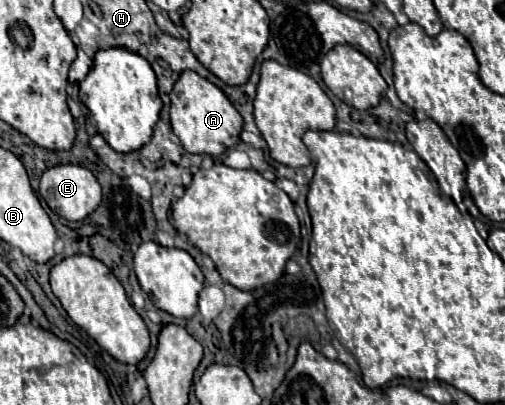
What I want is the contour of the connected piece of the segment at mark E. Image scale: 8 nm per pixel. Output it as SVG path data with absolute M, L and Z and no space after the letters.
M59 164L59 166L47 168L41 176L39 194L45 198L47 206L55 214L59 214L67 220L83 220L101 202L101 186L97 182L97 178L93 176L93 172L83 166L73 166L73 164Z

